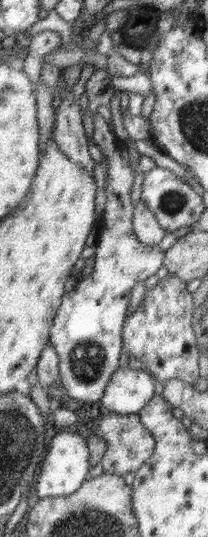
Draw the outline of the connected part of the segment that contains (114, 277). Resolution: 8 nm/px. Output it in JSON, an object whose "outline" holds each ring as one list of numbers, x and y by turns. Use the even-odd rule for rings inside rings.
{"outline":[[95,111,93,142,107,161,105,178,106,204,98,221,98,236,95,242,94,271,83,276,72,291,62,296,50,328,48,342,59,355,58,378,67,397,87,405,100,401,112,374,120,367,119,356,124,349,122,330,127,316,131,290,137,282,147,280,163,267,164,251,156,246,143,244,132,229,133,169,121,157,122,143,111,133,105,119]]}

